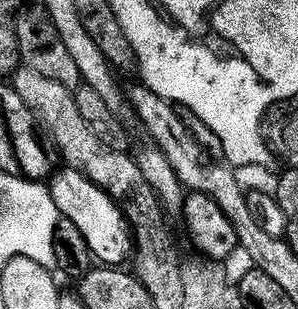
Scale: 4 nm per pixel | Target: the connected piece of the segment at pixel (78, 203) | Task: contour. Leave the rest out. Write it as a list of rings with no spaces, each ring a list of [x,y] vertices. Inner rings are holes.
[[[61,167],[48,178],[47,188],[60,216],[71,219],[87,239],[87,247],[100,264],[121,267],[131,257],[131,230],[119,206],[91,179],[79,171]]]

